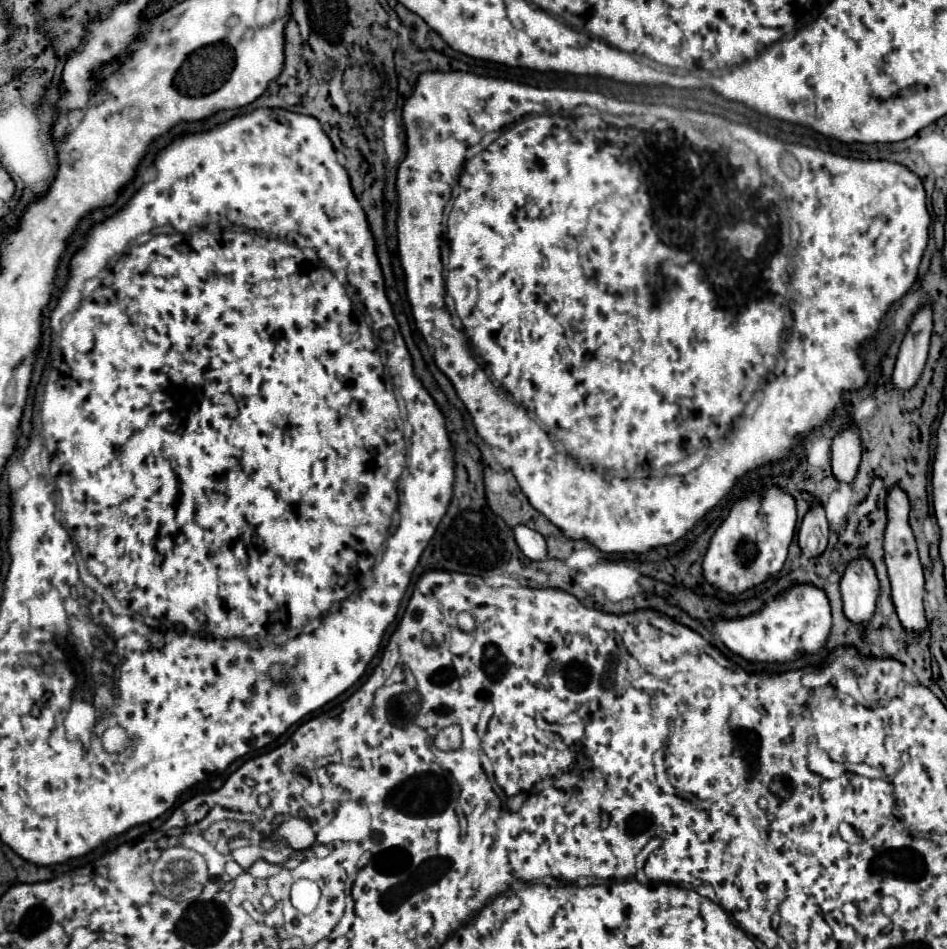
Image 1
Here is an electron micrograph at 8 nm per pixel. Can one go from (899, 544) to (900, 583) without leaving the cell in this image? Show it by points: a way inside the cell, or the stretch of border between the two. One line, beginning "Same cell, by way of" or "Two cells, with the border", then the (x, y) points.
Same cell, by way of (896, 564)

